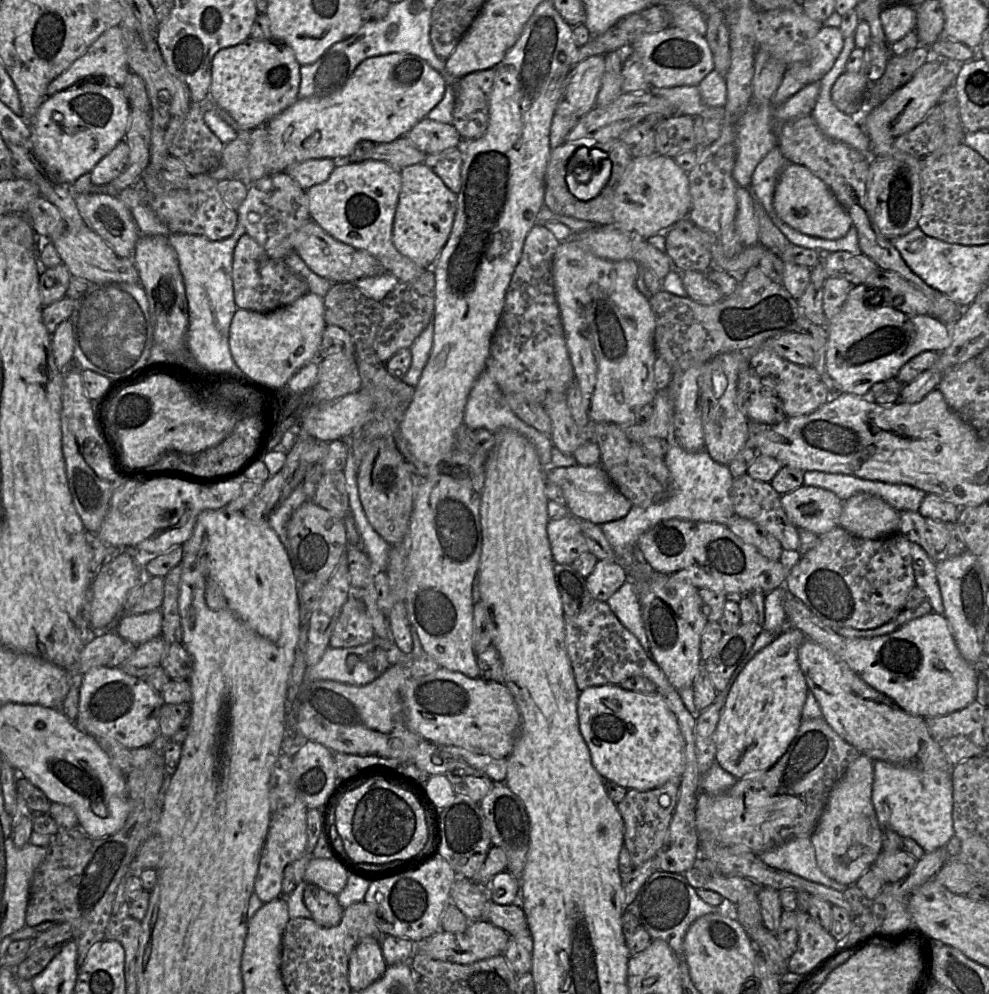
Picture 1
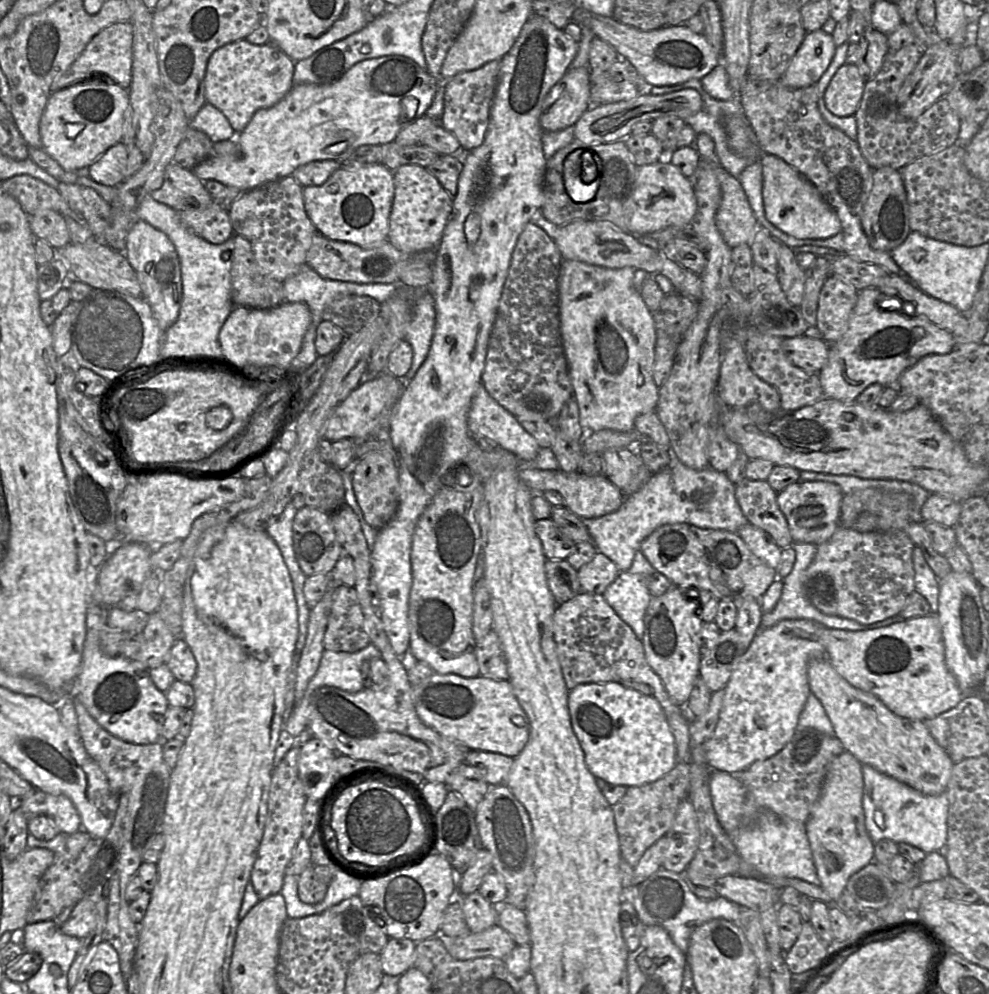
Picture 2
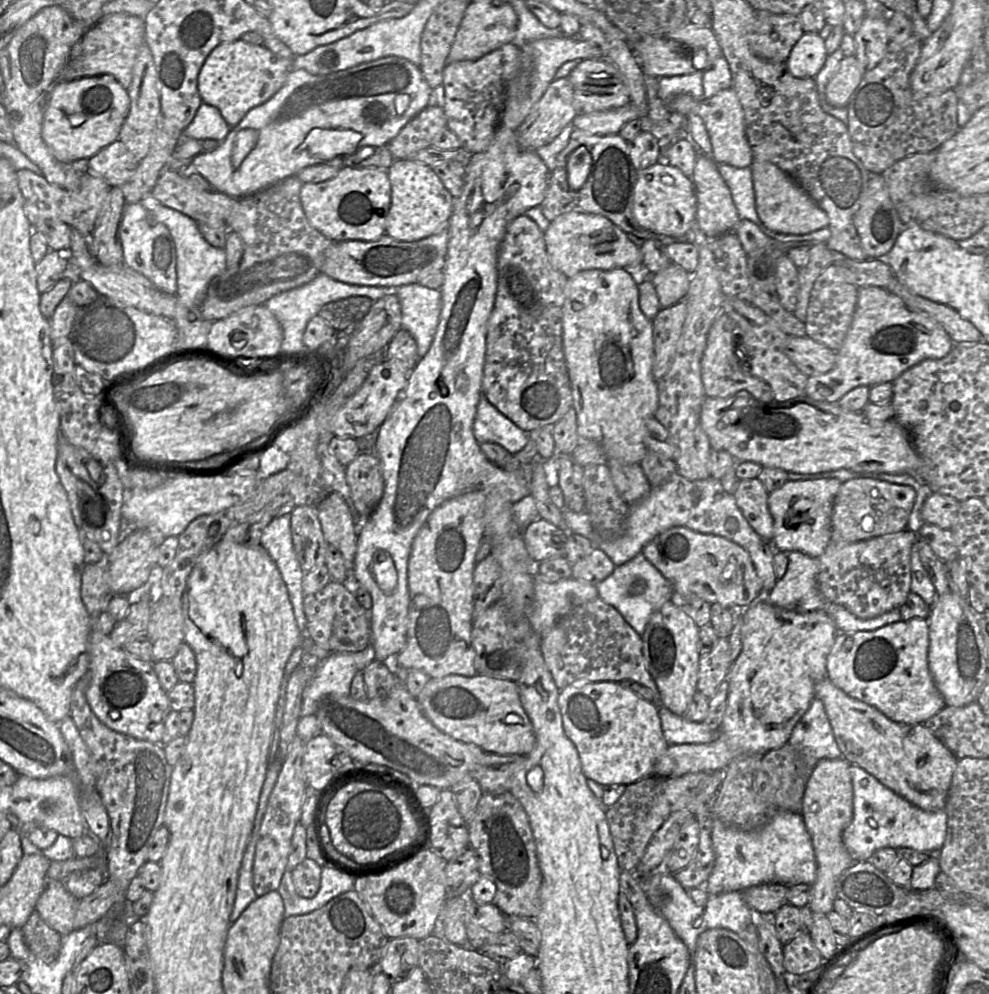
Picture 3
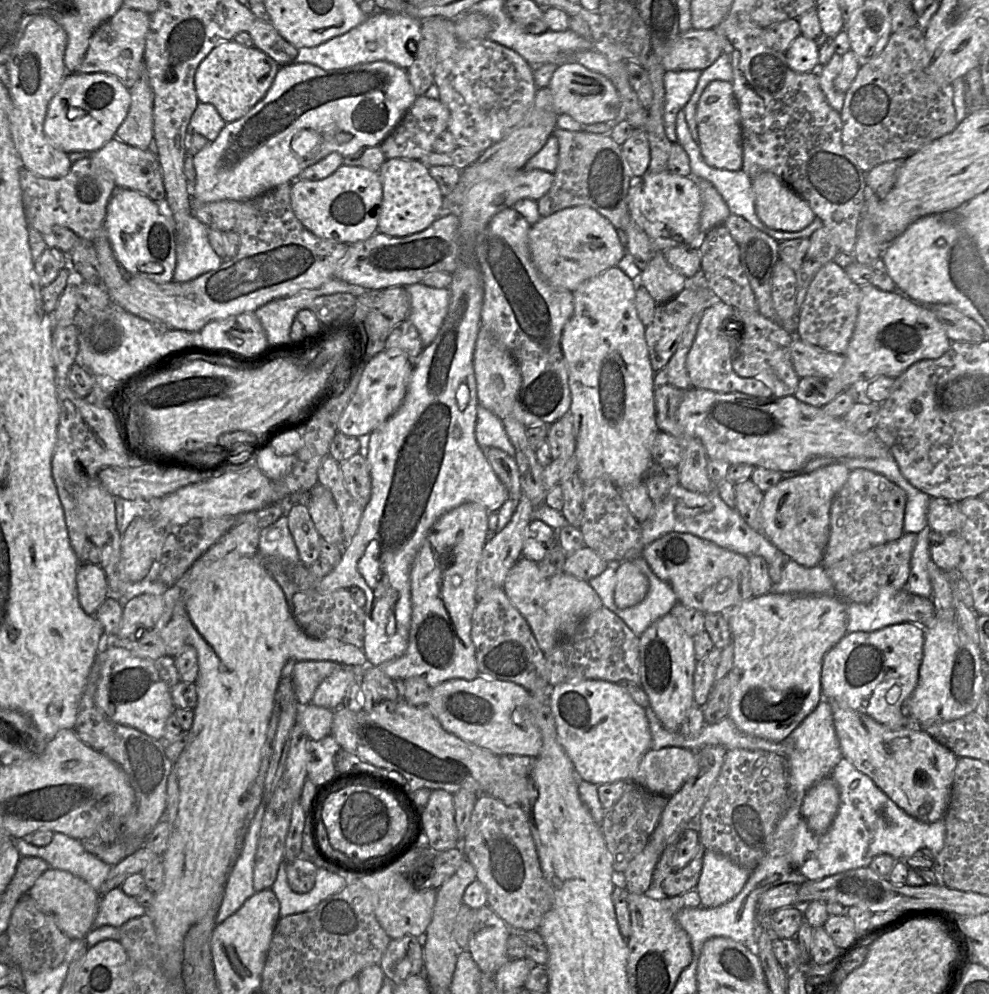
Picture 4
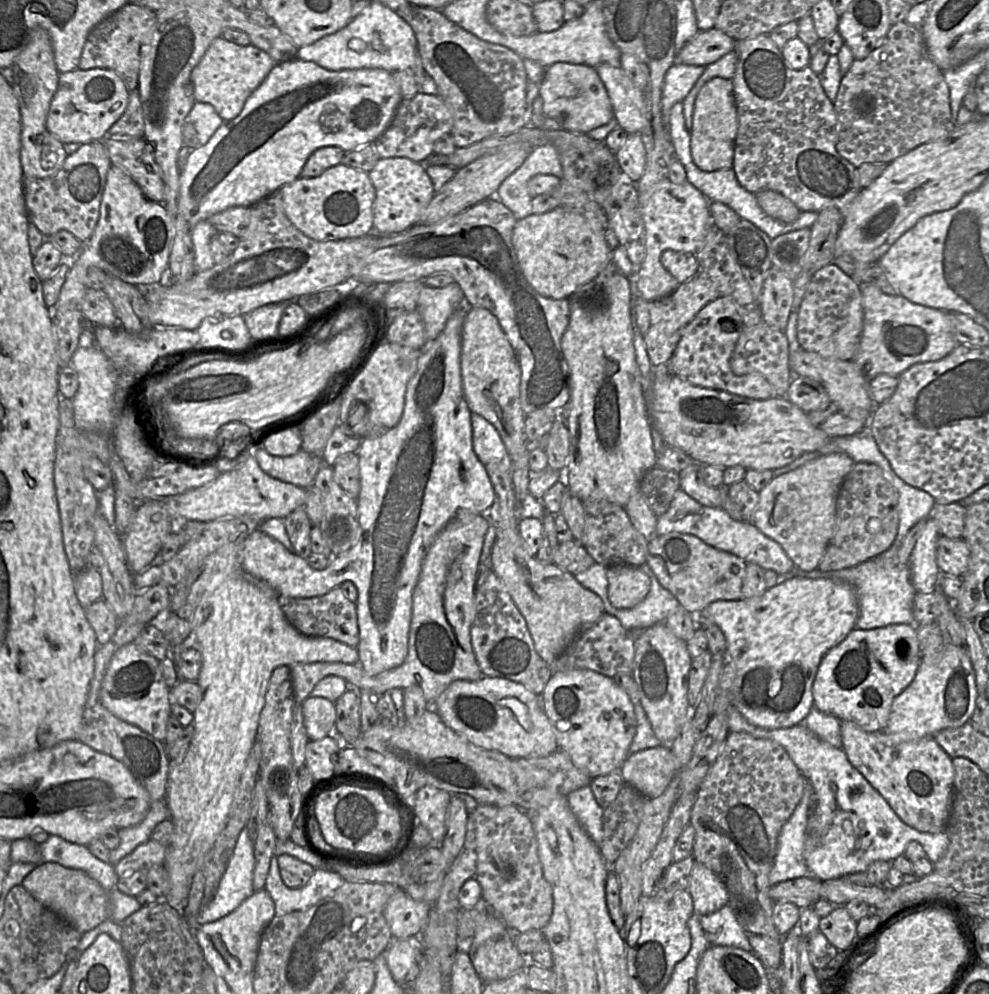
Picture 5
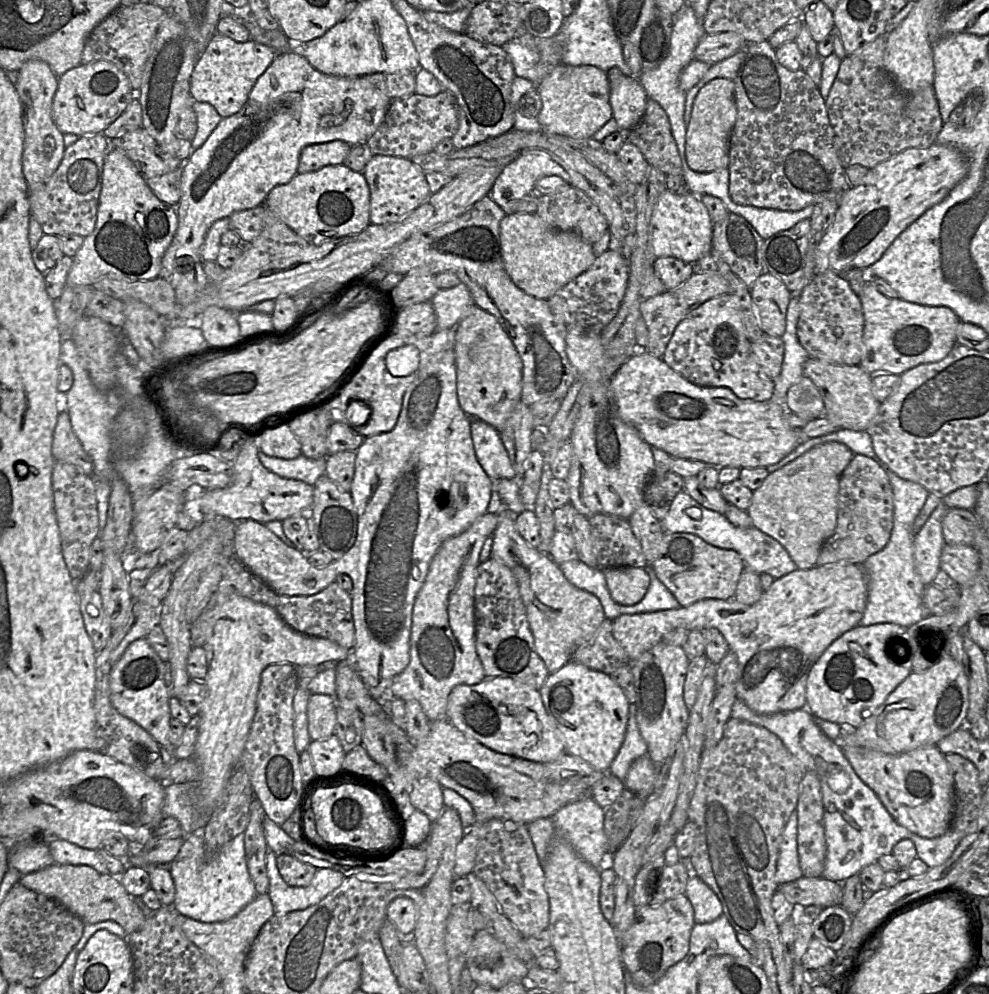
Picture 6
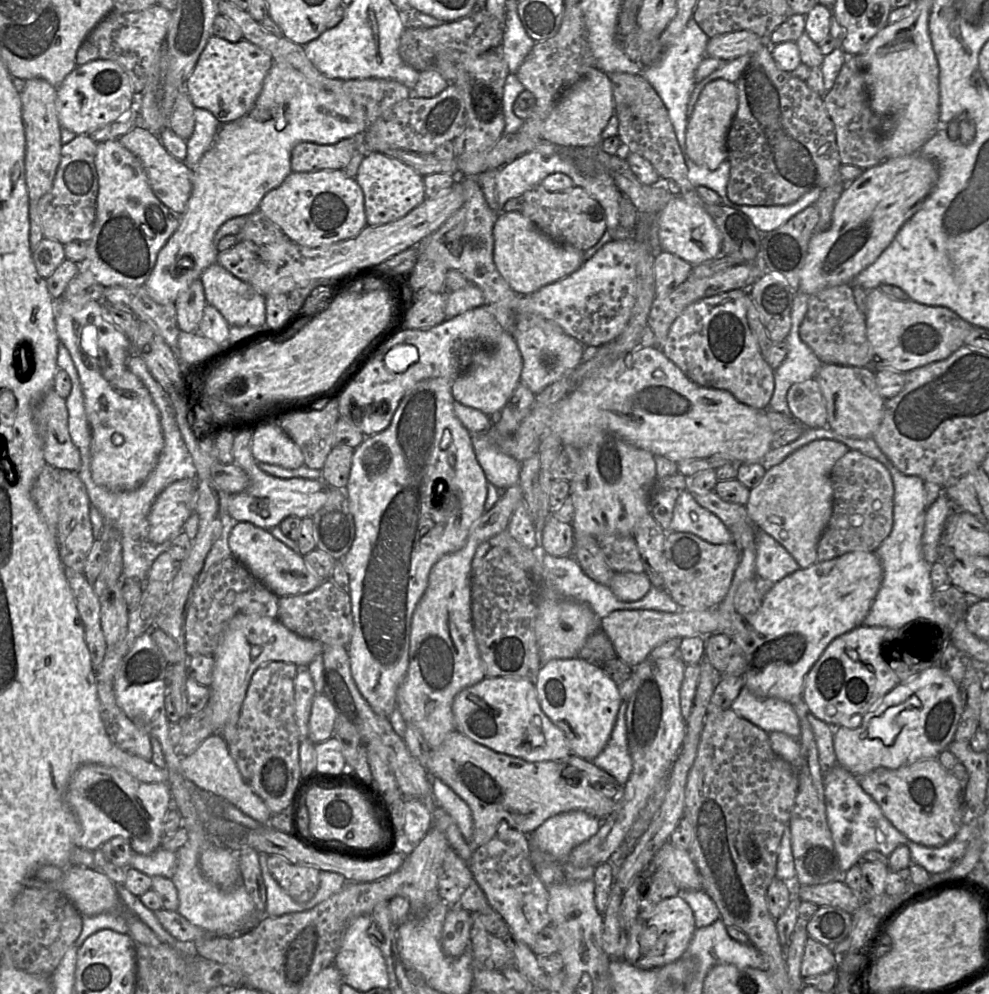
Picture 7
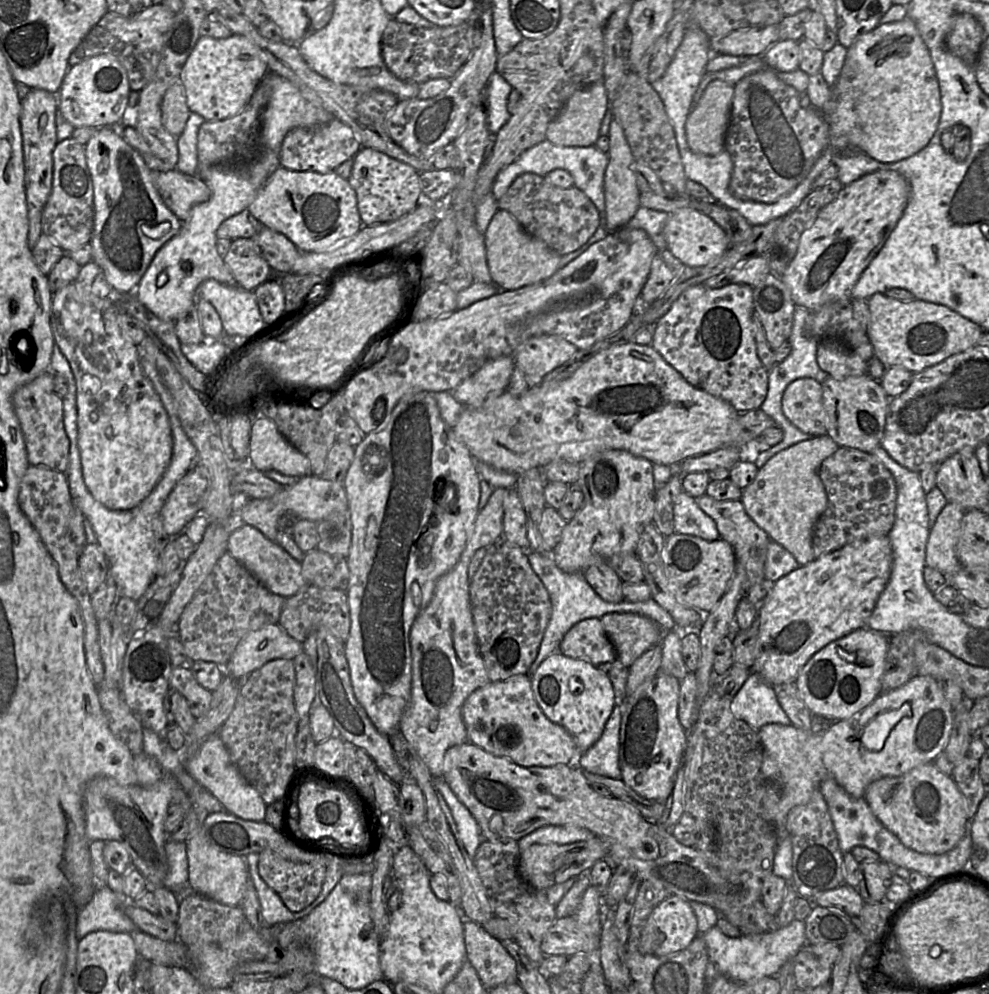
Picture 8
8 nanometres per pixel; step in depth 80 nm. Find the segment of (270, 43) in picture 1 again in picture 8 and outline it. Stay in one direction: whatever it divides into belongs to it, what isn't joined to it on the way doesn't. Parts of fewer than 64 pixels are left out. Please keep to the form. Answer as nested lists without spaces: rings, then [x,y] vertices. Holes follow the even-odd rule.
[[[237,34],[228,38],[201,36],[182,68],[180,82],[191,113],[200,115],[206,122],[222,121],[246,107],[268,72],[265,54],[246,37]]]

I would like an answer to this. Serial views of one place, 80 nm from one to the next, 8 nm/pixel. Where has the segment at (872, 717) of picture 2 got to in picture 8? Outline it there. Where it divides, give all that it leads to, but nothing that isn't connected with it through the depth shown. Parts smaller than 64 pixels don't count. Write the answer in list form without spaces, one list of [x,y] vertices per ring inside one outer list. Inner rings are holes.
[[[934,763],[919,765],[898,777],[880,778],[868,785],[864,798],[877,819],[905,847],[921,854],[950,851],[962,839],[970,822],[966,802],[952,776],[943,774]]]

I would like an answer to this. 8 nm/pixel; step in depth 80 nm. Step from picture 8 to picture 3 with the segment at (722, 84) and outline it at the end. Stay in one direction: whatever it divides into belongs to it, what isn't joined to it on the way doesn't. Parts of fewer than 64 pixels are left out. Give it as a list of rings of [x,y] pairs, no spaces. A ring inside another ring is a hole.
[[[733,88],[721,90],[716,95],[701,102],[699,116],[707,129],[711,146],[712,158],[716,163],[742,168],[749,167],[753,154],[745,131],[745,117],[742,106]]]

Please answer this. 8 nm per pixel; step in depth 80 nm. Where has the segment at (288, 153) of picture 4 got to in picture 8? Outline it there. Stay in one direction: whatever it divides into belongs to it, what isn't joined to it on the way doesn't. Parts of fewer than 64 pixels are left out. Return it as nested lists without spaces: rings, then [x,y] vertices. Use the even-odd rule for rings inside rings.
[[[275,73],[270,74],[270,87],[272,93],[261,115],[260,143],[256,157],[245,163],[214,166],[206,172],[206,178],[202,180],[211,191],[210,199],[193,207],[189,218],[182,222],[180,231],[156,252],[135,288],[134,293],[137,299],[161,320],[176,321],[178,318],[181,318],[195,304],[195,295],[199,285],[208,279],[216,280],[228,286],[237,286],[234,276],[216,250],[216,231],[218,227],[229,217],[246,210],[254,201],[258,191],[265,184],[269,176],[277,168],[281,167],[279,164],[280,150],[282,142],[290,130],[294,128],[315,128],[327,124],[334,119],[331,113],[314,106],[287,79]]]

